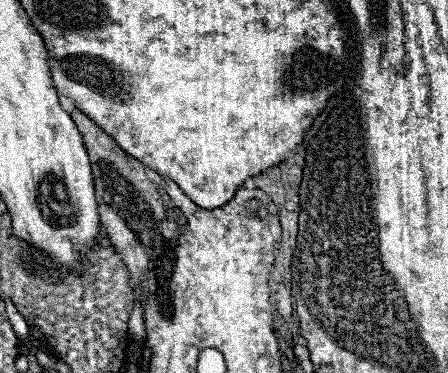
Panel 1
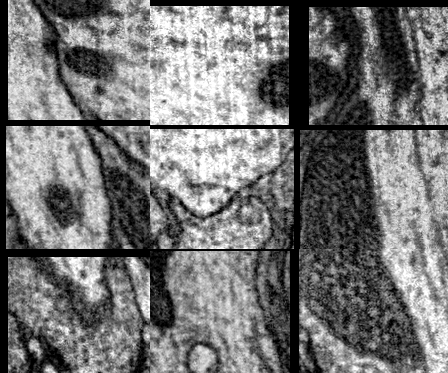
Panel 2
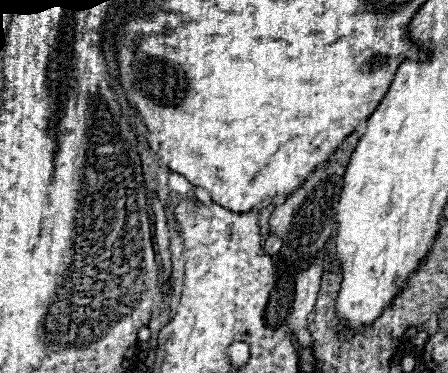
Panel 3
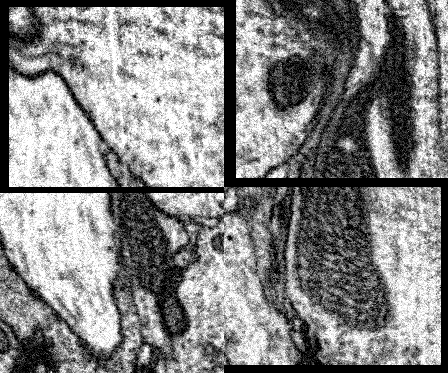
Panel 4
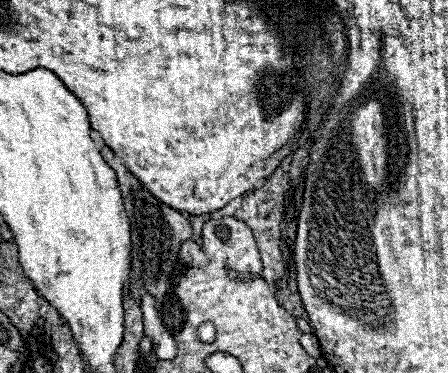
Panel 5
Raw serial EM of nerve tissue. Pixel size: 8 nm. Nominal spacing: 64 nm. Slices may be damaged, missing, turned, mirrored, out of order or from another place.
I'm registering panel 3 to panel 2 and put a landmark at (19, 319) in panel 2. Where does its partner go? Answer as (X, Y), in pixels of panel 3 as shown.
(436, 311)

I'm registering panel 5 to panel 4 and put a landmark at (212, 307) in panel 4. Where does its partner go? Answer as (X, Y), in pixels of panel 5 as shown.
(212, 298)

